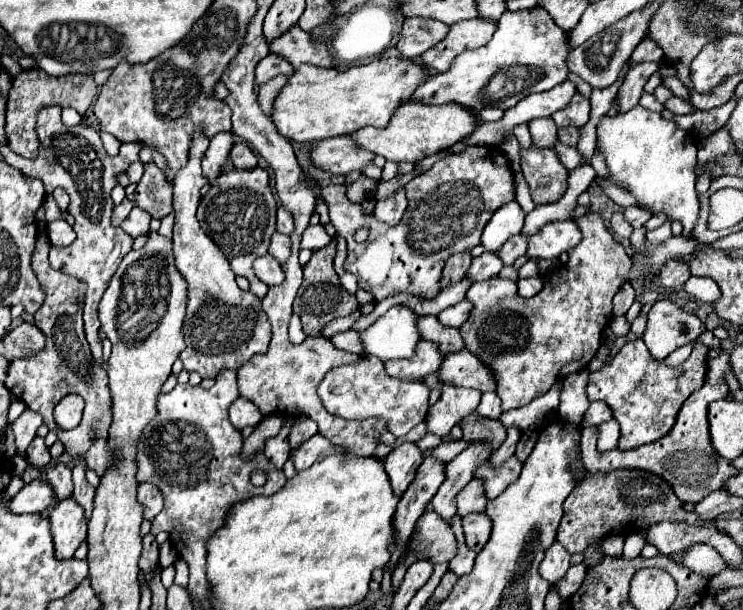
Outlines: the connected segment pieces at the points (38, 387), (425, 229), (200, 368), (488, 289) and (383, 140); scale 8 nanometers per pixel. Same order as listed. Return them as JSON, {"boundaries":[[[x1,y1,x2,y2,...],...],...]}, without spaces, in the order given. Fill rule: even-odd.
{"boundaries":[[[46,233,38,235,34,255,32,255,32,267,34,267,34,275,38,275,38,283,40,283,46,299,44,299,40,311,34,313,34,325,46,335,46,347,44,347,44,351,32,355,32,357,12,361,8,367,6,387,16,399,24,401,28,409,32,409,44,417,44,423,48,425,50,431,54,431,58,435,58,439,64,443,68,453,82,455,86,459,88,469,94,469,98,475,102,475,110,465,110,451,106,447,108,427,112,421,108,375,102,365,94,363,86,337,84,337,82,301,80,301,80,287,84,291,84,285,80,281,76,281,74,277,52,269,48,265,48,249,50,249,48,235],[70,393,80,395,86,401,86,407,84,407,80,425,70,431,62,431,54,423,52,411,54,411,54,405]],[[468,147,460,155,448,155,432,165,430,171,416,175,406,183,408,209,396,227,388,227,372,217,364,217,362,207,350,203,344,185,328,185,322,189,322,197,330,207,330,223,336,227,336,235,348,241,346,269,358,277,358,285,374,295,376,301,386,299,398,291,408,291,422,297,436,297,442,291,440,275,446,259,458,251,470,251,480,243,480,235,492,213,506,201,514,199,514,175,508,159,498,147],[368,227,370,235,364,243,354,239,356,229]],[[194,135,188,165,182,167,174,177,174,263,188,283,188,305,184,319,184,341,186,349,180,353,186,371,196,371,202,377,216,377,222,369,238,369,252,355,264,353,270,343,270,323,262,311,262,301,252,291,242,291,236,285,226,257,202,231,196,209,200,203,200,189,208,183,202,177,202,155,208,149,204,135]],[[586,213,584,217,576,219,576,223,582,231,582,241,572,251,568,251,568,261,564,265,544,275,544,287,538,295,522,299,516,293,516,283,502,277,478,281,466,293,466,299,474,303,474,309,470,319,462,325,460,333,464,337,466,349,478,355,494,371,498,383,496,391,502,399,504,411,528,405,536,397,544,395,556,379,562,379,574,371,580,371,582,367,588,367,590,359,596,355,600,347,602,331,612,319,612,297,616,295,620,285,628,281,632,261,626,255,624,247,618,241,614,241,614,237,608,233,600,215]],[[406,103,406,107,398,107,388,127,362,127,352,133,354,141,376,153,386,157,388,161,422,161,424,157,436,155,452,147,462,137,470,135,478,125,478,115,474,111,466,111,466,107,458,107,458,103,446,103,446,107,426,107,426,103]]]}

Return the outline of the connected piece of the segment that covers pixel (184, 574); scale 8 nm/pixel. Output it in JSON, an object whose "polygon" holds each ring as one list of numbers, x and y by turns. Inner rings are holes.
{"polygon":[[178,557,178,559,174,561,174,569,176,569,176,581,174,581,174,583,186,587,186,583,188,583,188,565,186,565,186,561,182,561,182,559]]}

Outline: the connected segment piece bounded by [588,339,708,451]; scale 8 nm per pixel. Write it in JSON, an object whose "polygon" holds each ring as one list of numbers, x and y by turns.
{"polygon":[[634,339,628,341,608,365,604,365,596,373,590,373,588,399,604,401,612,409,614,419,618,421,622,431,618,449,628,451,640,445,654,443,672,431,682,403,704,383,706,357,708,347,702,341,696,341,692,347,692,355,682,365,672,369,654,361,642,339]]}

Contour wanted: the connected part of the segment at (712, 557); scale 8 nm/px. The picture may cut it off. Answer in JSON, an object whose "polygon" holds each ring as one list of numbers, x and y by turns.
{"polygon":[[700,543,700,545,694,545,686,557,682,559,682,563,692,569,696,575,706,575,706,577,712,577,712,575,718,575,726,563,724,559,718,555,718,551,714,551,714,547,706,545,706,543]]}

